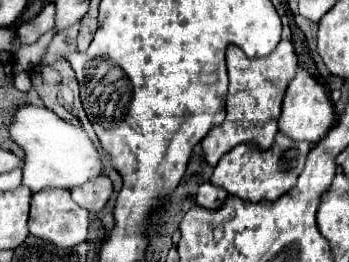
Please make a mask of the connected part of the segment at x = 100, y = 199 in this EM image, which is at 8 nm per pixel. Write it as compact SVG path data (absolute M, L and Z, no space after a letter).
M97 176L87 180L85 184L71 188L71 198L89 212L99 212L113 192L113 184L107 176Z

